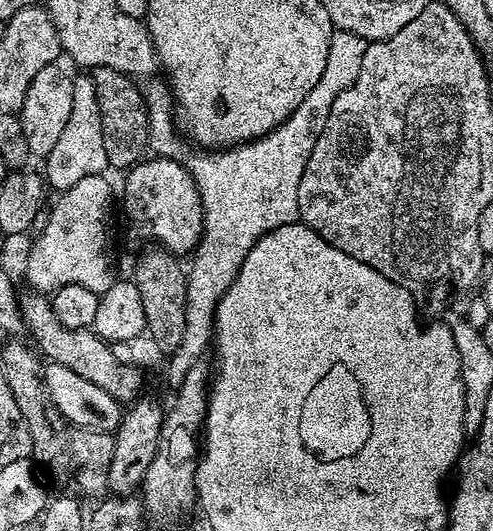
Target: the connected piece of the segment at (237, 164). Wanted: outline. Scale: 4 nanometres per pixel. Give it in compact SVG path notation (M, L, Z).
M335 29L329 39L329 59L321 79L317 79L317 87L305 95L301 107L293 111L290 119L282 121L264 137L218 151L193 147L190 140L177 132L173 98L166 80L147 79L142 82L143 102L147 104L149 119L148 150L155 157L184 165L199 188L203 204L203 234L190 258L191 269L189 265L186 270L185 335L181 335L181 347L170 354L168 361L171 362L163 373L171 387L185 383L185 375L204 358L206 349L208 352L213 341L219 301L225 291L229 291L245 255L249 255L251 248L269 231L299 221L297 191L301 187L301 175L321 131L325 131L325 123L329 119L329 111L333 111L337 95L353 87L357 75L361 75L361 59L368 44L361 35Z

